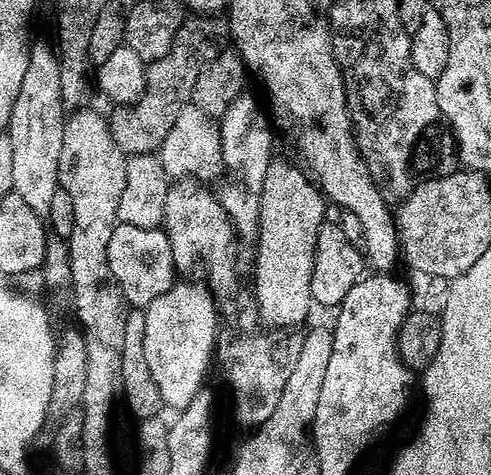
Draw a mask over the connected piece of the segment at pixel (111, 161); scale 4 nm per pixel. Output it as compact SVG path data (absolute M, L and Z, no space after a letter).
M86 109L71 113L62 123L58 189L64 191L72 202L72 228L66 251L68 258L74 258L74 266L69 268L69 282L78 282L78 290L106 290L106 286L113 281L107 274L105 250L116 222L118 200L124 186L124 158L110 139L107 121L96 111Z

